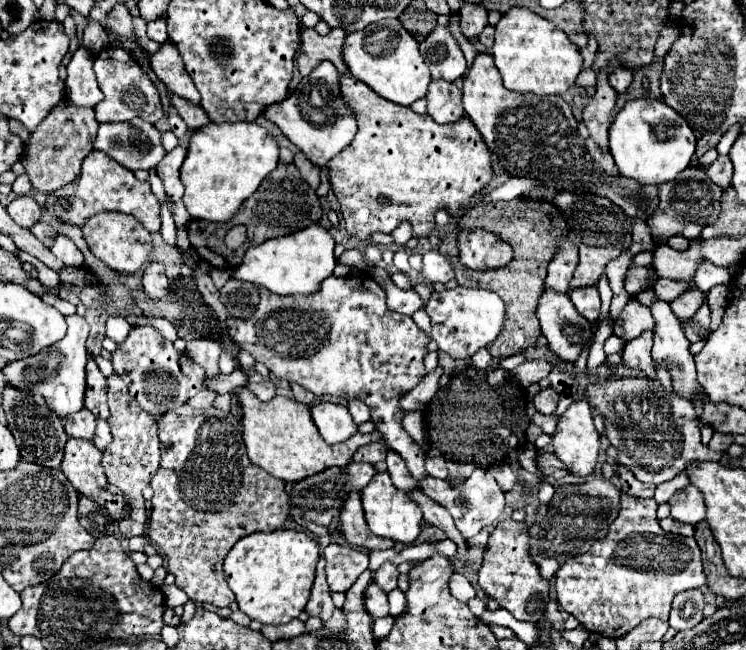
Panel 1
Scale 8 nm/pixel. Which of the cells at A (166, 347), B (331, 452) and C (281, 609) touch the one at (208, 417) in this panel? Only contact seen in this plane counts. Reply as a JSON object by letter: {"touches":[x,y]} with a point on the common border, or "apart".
{"A":{"touches":[171,409]},"B":{"touches":[256,463]},"C":{"touches":[228,553]}}

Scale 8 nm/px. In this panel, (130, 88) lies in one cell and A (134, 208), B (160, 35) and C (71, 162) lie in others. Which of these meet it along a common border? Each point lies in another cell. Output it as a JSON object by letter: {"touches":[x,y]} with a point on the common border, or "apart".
{"A":"apart","B":"apart","C":{"touches":[94,115]}}

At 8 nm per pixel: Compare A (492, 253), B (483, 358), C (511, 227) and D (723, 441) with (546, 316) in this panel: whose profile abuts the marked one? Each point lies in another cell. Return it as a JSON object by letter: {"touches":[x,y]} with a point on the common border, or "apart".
{"A":"apart","B":"apart","C":{"touches":[535,311]},"D":"apart"}

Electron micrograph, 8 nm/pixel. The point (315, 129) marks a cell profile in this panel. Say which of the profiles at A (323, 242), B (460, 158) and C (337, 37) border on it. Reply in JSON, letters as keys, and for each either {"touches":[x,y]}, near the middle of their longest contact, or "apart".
{"A":"apart","B":{"touches":[353,117]},"C":{"touches":[324,61]}}

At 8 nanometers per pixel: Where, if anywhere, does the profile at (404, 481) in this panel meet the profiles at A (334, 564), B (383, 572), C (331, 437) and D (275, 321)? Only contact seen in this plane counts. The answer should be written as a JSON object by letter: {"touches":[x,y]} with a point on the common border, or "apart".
{"A":"apart","B":"apart","C":"apart","D":{"touches":[405,465]}}

